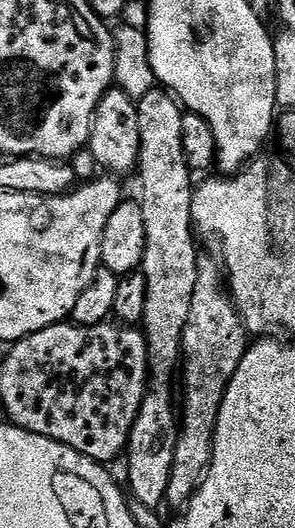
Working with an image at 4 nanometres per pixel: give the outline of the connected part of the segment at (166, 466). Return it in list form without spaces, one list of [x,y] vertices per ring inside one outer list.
[[[157,88],[146,92],[146,96],[142,96],[137,101],[138,108],[138,128],[140,129],[140,161],[138,163],[138,175],[140,174],[140,190],[144,193],[144,198],[140,202],[142,208],[142,216],[146,219],[146,252],[144,253],[144,264],[142,273],[146,276],[146,312],[144,313],[144,321],[142,329],[144,339],[148,345],[148,387],[144,393],[142,400],[142,408],[138,408],[138,416],[134,420],[134,428],[128,437],[128,449],[126,451],[126,459],[128,458],[128,486],[127,489],[132,489],[131,497],[138,504],[146,504],[146,508],[156,510],[165,505],[164,497],[166,496],[166,488],[170,488],[170,472],[174,468],[174,448],[176,447],[176,436],[178,433],[178,410],[177,407],[172,407],[172,377],[177,377],[178,367],[182,362],[182,347],[184,344],[184,329],[186,328],[186,320],[190,320],[190,304],[194,300],[194,284],[198,284],[198,264],[200,258],[196,254],[196,238],[194,233],[194,223],[192,221],[192,196],[194,193],[194,171],[188,167],[188,152],[186,149],[186,114],[179,102],[169,91],[163,88]]]

